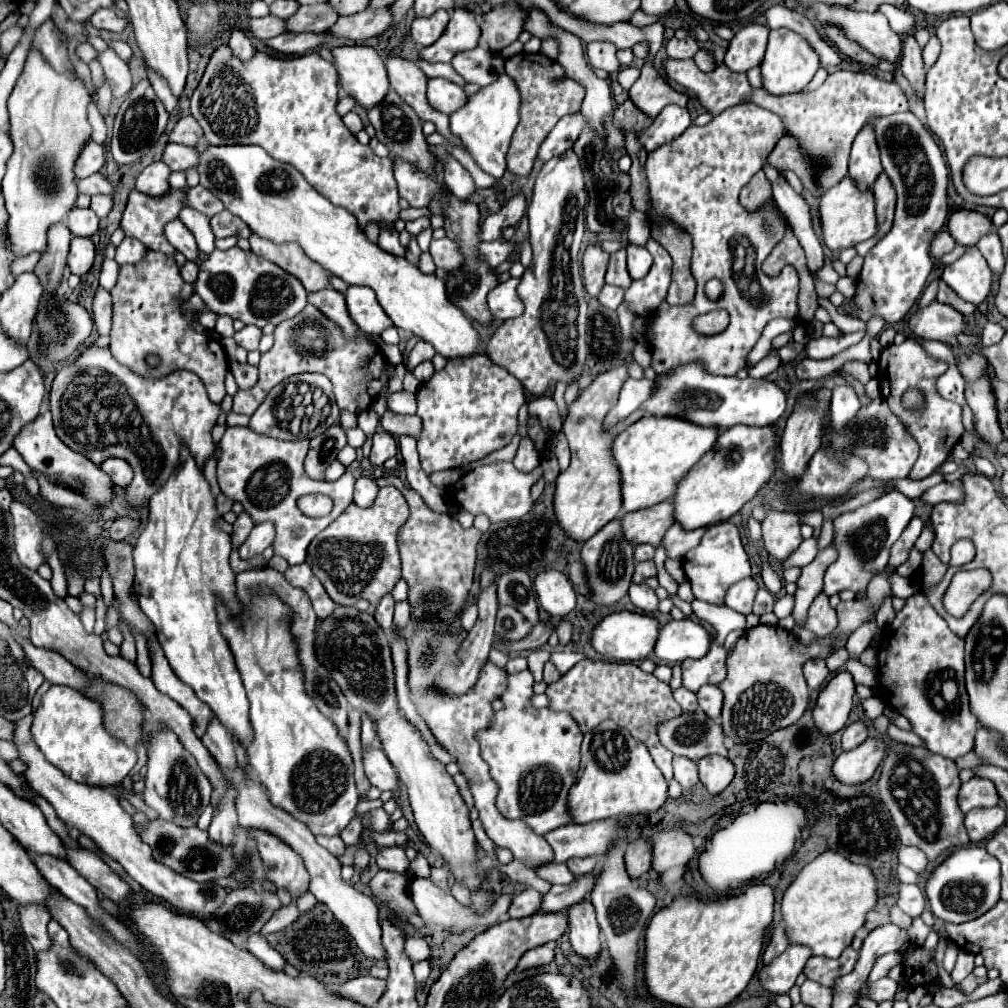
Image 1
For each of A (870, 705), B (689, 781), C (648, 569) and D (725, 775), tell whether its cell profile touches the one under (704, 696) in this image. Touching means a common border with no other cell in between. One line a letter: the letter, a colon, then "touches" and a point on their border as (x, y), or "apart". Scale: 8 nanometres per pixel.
A: apart
B: apart
C: apart
D: apart

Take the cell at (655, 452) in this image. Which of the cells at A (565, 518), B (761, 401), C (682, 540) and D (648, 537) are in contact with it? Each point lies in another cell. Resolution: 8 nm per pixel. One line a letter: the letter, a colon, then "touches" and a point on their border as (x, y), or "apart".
A: touches (618, 471)
B: touches (684, 420)
C: apart
D: touches (647, 507)

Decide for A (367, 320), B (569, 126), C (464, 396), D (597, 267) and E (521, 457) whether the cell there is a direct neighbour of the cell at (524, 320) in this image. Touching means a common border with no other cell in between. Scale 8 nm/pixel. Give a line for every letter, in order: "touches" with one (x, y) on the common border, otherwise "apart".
A: apart
B: touches (557, 155)
C: touches (509, 372)
D: touches (581, 274)
E: apart

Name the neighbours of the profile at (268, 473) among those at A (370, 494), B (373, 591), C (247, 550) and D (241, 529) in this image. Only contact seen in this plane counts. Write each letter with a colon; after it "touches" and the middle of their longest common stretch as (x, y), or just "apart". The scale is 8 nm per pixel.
A: touches (353, 489)
B: touches (324, 529)
C: touches (273, 526)
D: touches (249, 516)

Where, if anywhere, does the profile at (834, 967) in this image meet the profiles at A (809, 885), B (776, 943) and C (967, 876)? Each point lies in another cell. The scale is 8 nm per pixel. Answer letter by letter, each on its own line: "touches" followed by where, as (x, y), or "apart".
A: touches (832, 958)
B: apart
C: apart

